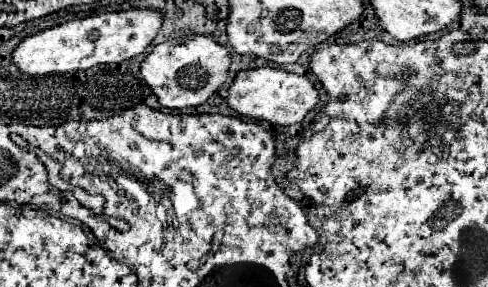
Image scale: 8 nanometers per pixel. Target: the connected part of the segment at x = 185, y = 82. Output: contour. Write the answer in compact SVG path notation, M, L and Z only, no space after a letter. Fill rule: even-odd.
M185 36L157 44L145 56L141 64L141 74L163 108L183 110L209 100L227 82L229 64L229 50L217 44L211 36Z

